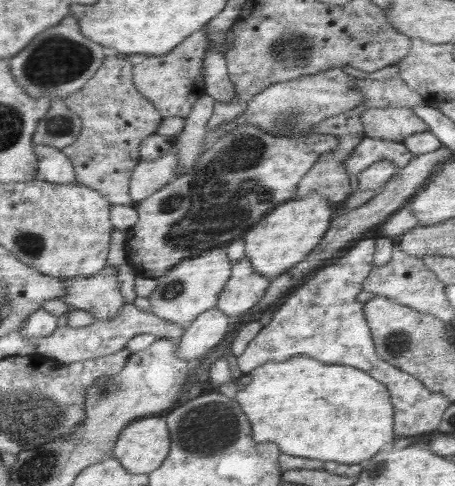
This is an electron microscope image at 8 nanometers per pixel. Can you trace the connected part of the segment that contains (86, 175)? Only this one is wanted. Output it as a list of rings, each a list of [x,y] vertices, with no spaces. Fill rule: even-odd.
[[[120,55],[109,56],[80,91],[63,100],[83,123],[81,135],[62,149],[72,162],[76,182],[97,190],[112,204],[134,205],[129,195],[129,181],[140,161],[138,144],[156,132],[164,117],[134,86],[133,64]]]

